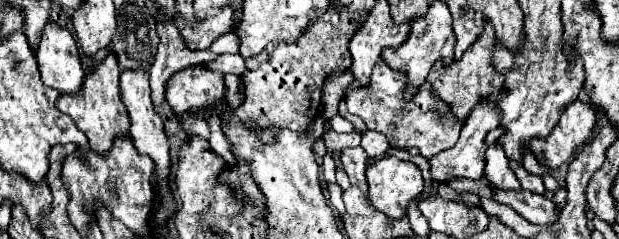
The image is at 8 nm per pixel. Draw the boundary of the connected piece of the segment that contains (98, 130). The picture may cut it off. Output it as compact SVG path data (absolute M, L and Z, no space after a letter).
M108 54L96 68L86 72L84 88L80 88L80 96L60 94L56 100L56 108L74 120L74 124L86 134L90 148L102 156L108 154L108 150L118 134L130 132L130 118L120 100L118 80L120 80L120 68L118 68L116 56Z

